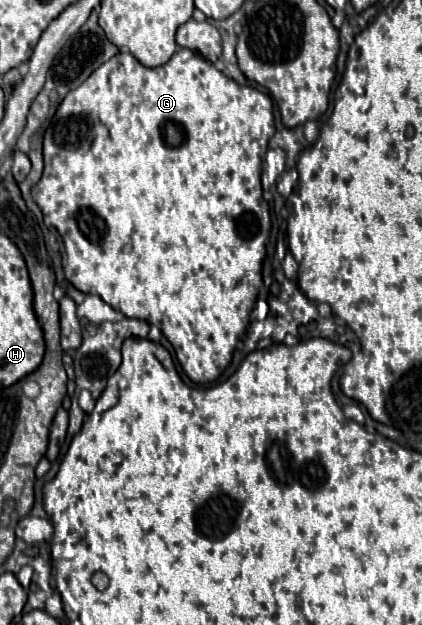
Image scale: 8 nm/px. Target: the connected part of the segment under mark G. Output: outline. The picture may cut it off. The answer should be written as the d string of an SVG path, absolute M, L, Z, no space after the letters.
M190 49L176 51L166 65L154 69L140 65L132 53L122 51L108 61L108 67L106 63L100 65L78 89L70 91L62 99L52 127L54 129L46 129L44 133L44 173L32 187L32 197L44 215L44 225L62 245L60 253L66 279L82 293L102 297L110 307L122 311L126 317L144 319L150 325L156 325L172 343L184 373L192 382L198 385L215 382L230 365L236 343L246 333L258 289L262 287L262 261L266 255L264 245L270 233L270 209L262 199L260 171L266 143L276 131L270 97L250 85L238 85L234 79L218 71L208 59L192 53Z

